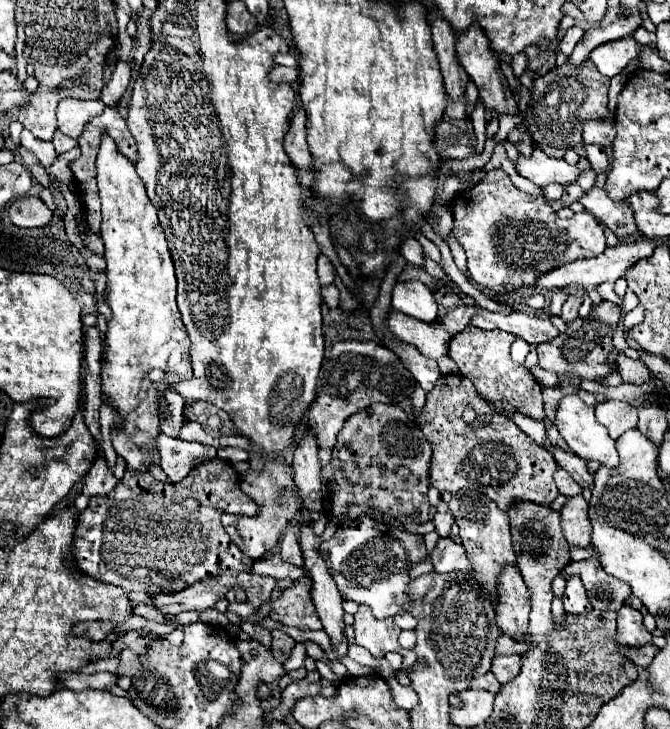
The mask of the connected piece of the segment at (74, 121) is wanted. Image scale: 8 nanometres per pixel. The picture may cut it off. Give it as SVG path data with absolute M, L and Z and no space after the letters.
M64 98L58 104L58 128L70 138L78 138L84 132L84 126L104 108L106 104L102 100Z

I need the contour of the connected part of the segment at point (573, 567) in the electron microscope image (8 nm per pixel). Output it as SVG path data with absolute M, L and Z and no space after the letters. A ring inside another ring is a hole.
M596 556L588 558L588 560L566 564L566 568L562 568L560 576L564 576L566 580L570 576L578 576L586 588L588 600L594 610L620 610L620 606L632 594L630 586L626 582L622 582L614 576L608 576L602 570L602 564Z

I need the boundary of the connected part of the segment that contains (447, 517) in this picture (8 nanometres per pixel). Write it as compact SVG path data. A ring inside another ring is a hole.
M438 512L438 514L432 518L432 522L434 522L434 526L436 526L438 536L440 536L440 538L448 538L448 534L450 534L450 526L454 524L452 514L440 514L440 512Z

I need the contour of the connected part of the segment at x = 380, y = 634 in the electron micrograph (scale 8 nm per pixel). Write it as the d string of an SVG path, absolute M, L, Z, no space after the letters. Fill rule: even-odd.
M360 606L356 612L354 630L356 630L356 644L368 648L376 658L384 656L386 652L395 651L403 656L403 668L412 666L416 662L415 652L411 649L403 649L398 644L398 636L402 630L396 626L392 618L376 620L370 608Z

